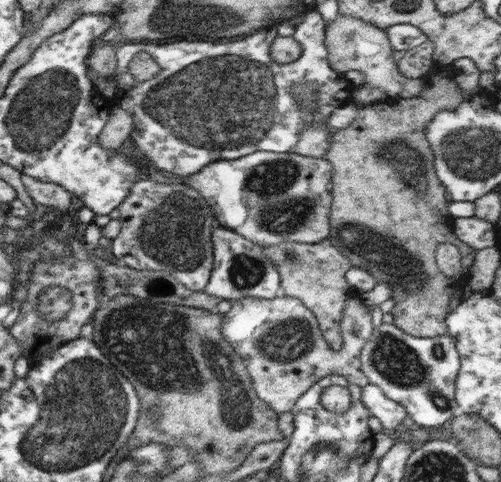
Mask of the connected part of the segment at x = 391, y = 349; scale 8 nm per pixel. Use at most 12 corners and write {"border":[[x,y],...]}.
{"border":[[382,323],[364,345],[368,384],[439,430],[462,414],[451,334]]}

